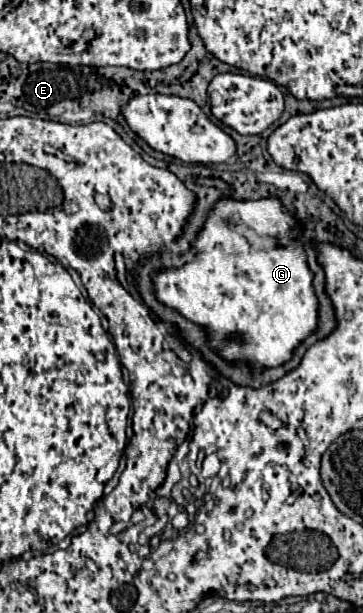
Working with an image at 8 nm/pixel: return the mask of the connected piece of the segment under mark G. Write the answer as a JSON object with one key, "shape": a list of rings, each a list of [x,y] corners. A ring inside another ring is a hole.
{"shape":[[[228,197],[218,201],[208,215],[204,233],[194,239],[194,247],[198,249],[194,259],[180,269],[154,275],[158,299],[178,309],[190,321],[204,325],[210,333],[210,345],[218,349],[224,359],[246,361],[254,371],[282,365],[292,357],[294,347],[316,329],[318,315],[306,255],[302,249],[292,249],[276,241],[276,235],[284,233],[294,223],[296,219],[284,209],[280,199],[236,201]]]}

